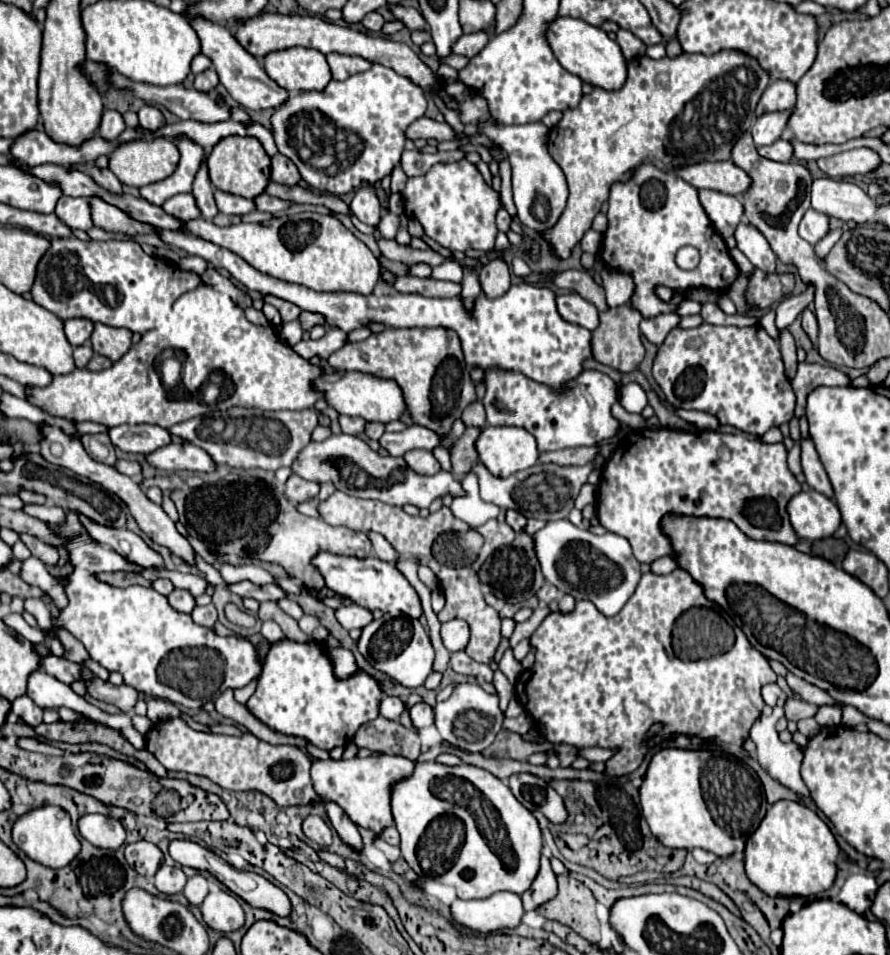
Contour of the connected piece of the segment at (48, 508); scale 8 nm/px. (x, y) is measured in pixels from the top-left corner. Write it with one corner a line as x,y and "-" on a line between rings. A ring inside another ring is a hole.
24,504
22,510
50,526
60,526
64,522
64,510
54,504
42,504
42,506
40,504

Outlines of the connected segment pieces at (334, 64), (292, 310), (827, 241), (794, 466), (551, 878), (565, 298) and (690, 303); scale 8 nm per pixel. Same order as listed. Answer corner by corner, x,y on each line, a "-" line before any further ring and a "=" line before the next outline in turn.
326,54
328,66
332,70
334,80
346,80
358,72
366,72
372,64
360,56
348,56
348,54
=
266,294
266,296
264,296
264,302
268,302
268,304
272,304
272,306
278,308
278,312
280,312
280,316
282,316
282,322
296,320
298,314
300,314
300,308
298,308
296,304
286,302
286,300
282,300
282,298
276,298
276,296
272,296
272,294
=
834,230
834,232
828,232
816,246
814,246
814,254
816,254
816,258
818,258
818,262
822,264
824,262
824,258
826,258
826,254
830,252
830,248
840,240
840,236
842,236
842,230
=
794,444
794,448
788,452
788,468
792,474
800,474
802,466
800,466
800,444
=
550,864
544,866
548,876
544,876
542,872
536,876
536,880
532,882
532,886
522,894
522,902
524,902
524,910
536,910
538,906
546,904
548,900
552,900
558,892
558,884
556,884
556,874
552,872
=
580,294
556,296
556,310
566,322
584,326
588,330
594,330
598,326
598,310
590,306
590,302
586,302
=
686,298
686,300
682,302
682,306
678,306
678,314
680,314
680,316
690,316
690,314
698,314
698,312
700,312
700,306
702,306
700,302

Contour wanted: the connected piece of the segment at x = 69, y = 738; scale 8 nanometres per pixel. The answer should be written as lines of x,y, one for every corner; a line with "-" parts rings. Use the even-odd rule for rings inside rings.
54,722
54,724
40,724
36,726
36,734
42,736
48,742
68,742
68,744
84,744
84,742
100,742
116,752
122,752
126,756
132,756
146,764
148,772
156,774
158,778
166,776
166,768
156,760
150,758
150,752
136,750
122,738
116,730
110,730
108,726
94,724
94,722

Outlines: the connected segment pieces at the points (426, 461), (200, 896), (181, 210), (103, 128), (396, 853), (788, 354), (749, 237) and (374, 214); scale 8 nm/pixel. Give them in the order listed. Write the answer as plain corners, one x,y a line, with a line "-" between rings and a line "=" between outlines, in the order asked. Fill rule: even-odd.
410,450
410,452
404,454
404,460
406,460
406,464
408,464
416,474
430,476
430,474
440,472
438,460
436,460
436,458
432,456
432,452
428,452
428,450
=
192,876
192,878
186,882
184,896
188,898
190,904
200,906
200,904
204,902
204,898
208,896
208,882
206,882
206,878
202,878
202,876
=
176,194
172,198
168,198
162,204
162,210
168,212
174,218
186,220
186,218
200,218
198,214
198,206
194,206
194,196
192,194
=
104,110
98,134
100,134
106,142
116,142
116,138
118,138
124,130
126,130
126,124
124,124
122,116
120,116
116,110
=
376,838
374,846
376,846
376,848
380,848
380,850
386,854
386,858
388,858
390,862
396,862
396,860
400,858
400,848
392,848
392,846
390,846
390,844
386,844
382,838
=
785,329
781,332
779,341
780,352
784,358
784,366
786,366
786,376
794,378
798,366
795,340
788,329
=
742,222
736,230
736,240
740,252
754,264
754,268
764,270
764,272
774,272
776,270
776,254
770,250
770,244
754,226
=
360,188
356,192
356,196
352,198
352,204
350,204
350,210
354,212
354,216
368,224
368,226
378,226
380,222
380,202
374,194
374,188

